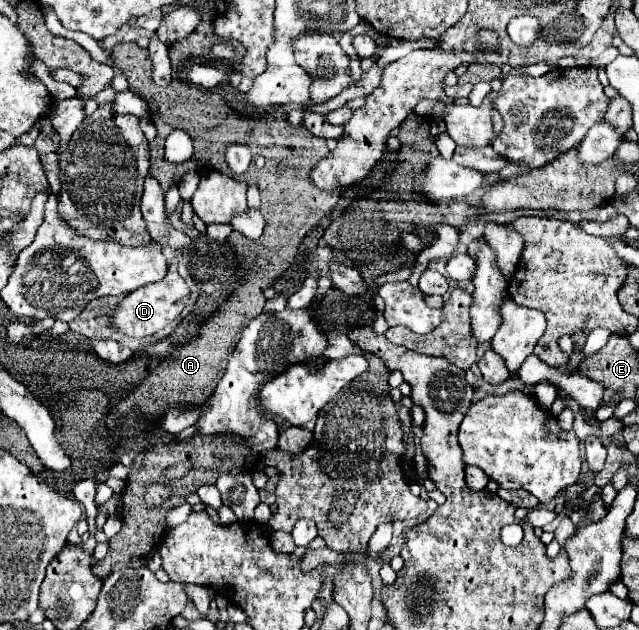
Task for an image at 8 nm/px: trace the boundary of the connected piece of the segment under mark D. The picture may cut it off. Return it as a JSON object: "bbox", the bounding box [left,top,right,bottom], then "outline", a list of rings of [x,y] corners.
{"bbox":[112,251,190,337],"outline":[[[178,251],[176,258],[174,258],[168,267],[168,273],[162,281],[158,283],[150,283],[150,285],[144,285],[136,291],[132,291],[130,295],[124,297],[124,301],[118,305],[118,311],[116,315],[112,317],[112,323],[126,335],[130,337],[148,337],[148,335],[154,335],[156,331],[164,329],[172,319],[176,319],[182,309],[186,307],[188,303],[188,297],[190,297],[190,291],[184,283],[184,279],[177,273],[178,262],[181,258],[181,252]]]}

